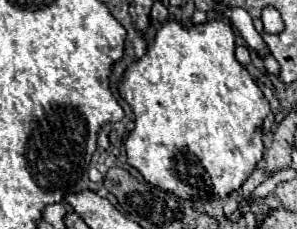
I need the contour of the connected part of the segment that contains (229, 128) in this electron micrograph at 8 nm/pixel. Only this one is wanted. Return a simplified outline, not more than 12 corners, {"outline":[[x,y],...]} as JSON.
{"outline":[[168,19],[124,147],[180,199],[238,191],[268,101],[230,23]]}

